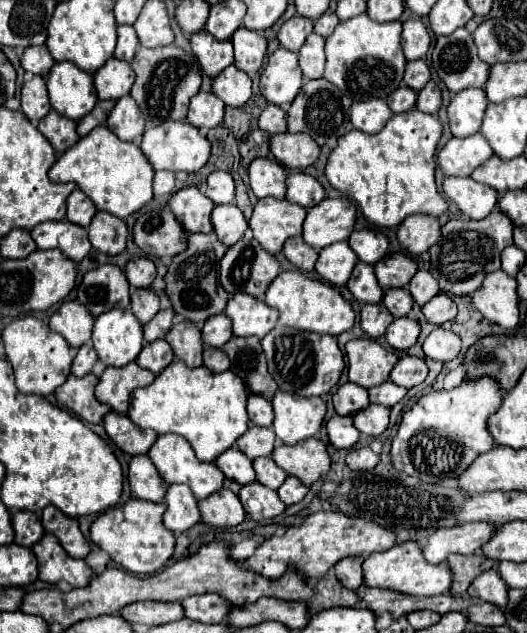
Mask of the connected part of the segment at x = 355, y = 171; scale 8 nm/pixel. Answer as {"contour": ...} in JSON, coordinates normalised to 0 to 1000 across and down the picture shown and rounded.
{"contour":[[[793,172],[744,182],[721,210],[702,213],[702,210],[687,210],[687,207],[672,204],[672,207],[649,213],[649,220],[641,220],[641,232],[630,235],[630,242],[622,248],[619,280],[634,299],[660,308],[664,314],[672,314],[683,324],[691,343],[706,355],[755,359],[774,340],[786,340],[786,336],[808,336],[808,340],[831,343],[850,330],[850,321],[831,305],[831,295],[824,286],[824,267],[827,267],[824,245],[827,245],[835,216],[839,216],[839,194],[824,182],[801,179]]]}

